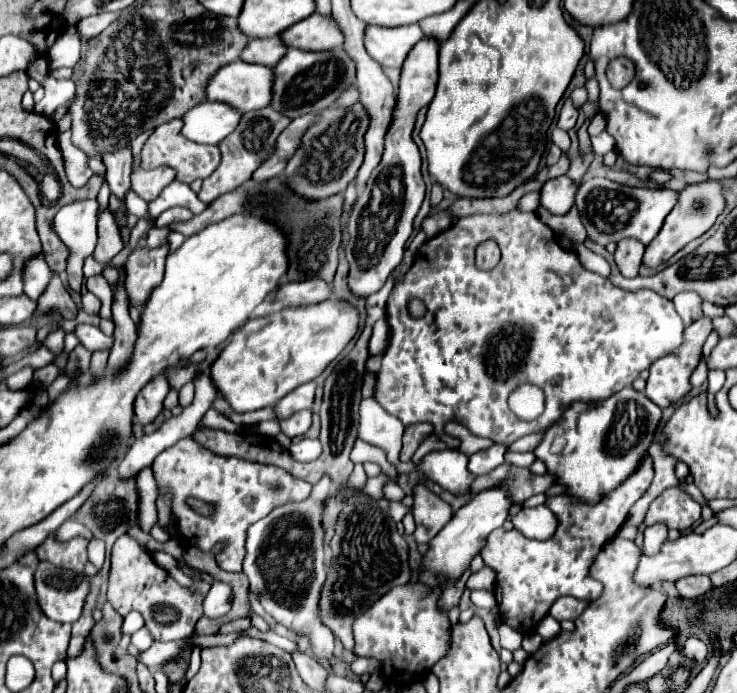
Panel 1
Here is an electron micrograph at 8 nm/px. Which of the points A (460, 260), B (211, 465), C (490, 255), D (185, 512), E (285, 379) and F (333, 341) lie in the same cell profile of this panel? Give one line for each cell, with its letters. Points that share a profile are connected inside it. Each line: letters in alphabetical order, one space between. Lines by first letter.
A
B D
C
E F

